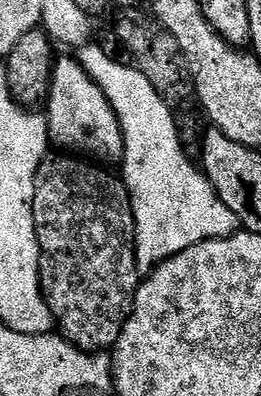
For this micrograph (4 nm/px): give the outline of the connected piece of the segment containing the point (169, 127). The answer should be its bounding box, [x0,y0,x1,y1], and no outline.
[78,42,241,274]

